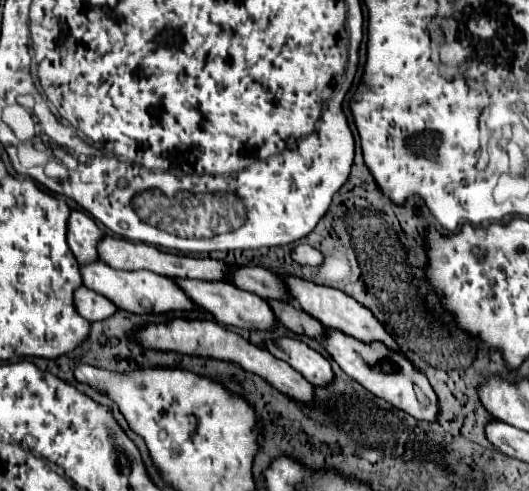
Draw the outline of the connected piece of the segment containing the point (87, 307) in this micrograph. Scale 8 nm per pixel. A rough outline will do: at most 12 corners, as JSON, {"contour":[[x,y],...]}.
{"contour":[[84,285],[74,293],[78,313],[102,321],[118,311],[110,299]]}

